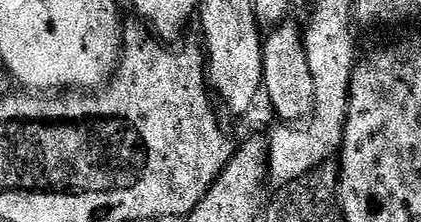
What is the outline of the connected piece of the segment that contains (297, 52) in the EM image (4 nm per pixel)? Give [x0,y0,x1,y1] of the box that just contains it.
[264,20,319,124]

